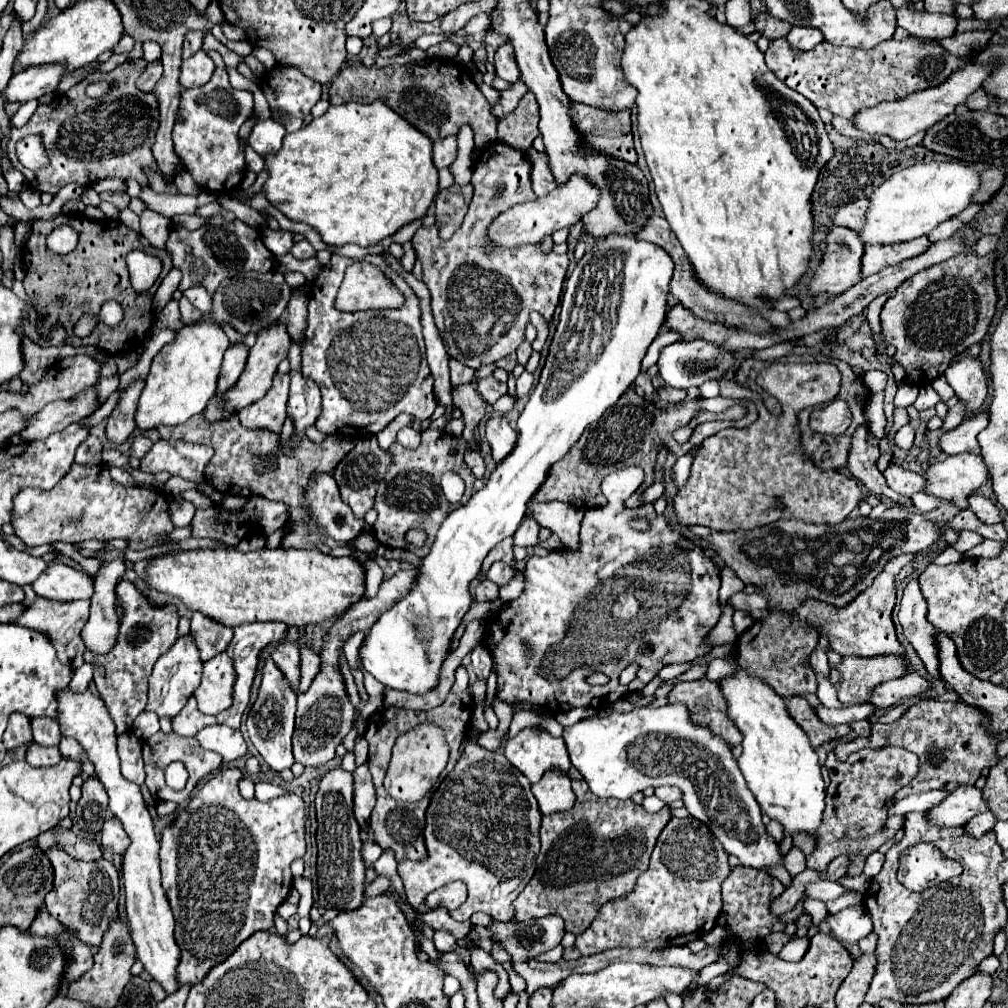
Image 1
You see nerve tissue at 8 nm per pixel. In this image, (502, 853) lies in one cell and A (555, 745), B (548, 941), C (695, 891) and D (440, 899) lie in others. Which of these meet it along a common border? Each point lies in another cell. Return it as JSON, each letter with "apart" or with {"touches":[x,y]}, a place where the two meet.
{"A":{"touches":[516,767]},"B":{"touches":[502,921]},"C":"apart","D":{"touches":[448,883]}}

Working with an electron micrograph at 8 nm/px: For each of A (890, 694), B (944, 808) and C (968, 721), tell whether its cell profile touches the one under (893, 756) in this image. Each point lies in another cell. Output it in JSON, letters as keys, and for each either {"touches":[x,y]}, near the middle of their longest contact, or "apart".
{"A":"apart","B":"apart","C":{"touches":[883,747]}}

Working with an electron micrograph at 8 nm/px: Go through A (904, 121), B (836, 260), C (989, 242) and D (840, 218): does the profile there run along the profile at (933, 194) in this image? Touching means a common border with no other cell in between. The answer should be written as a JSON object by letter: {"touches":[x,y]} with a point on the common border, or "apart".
{"A":"apart","B":{"touches":[859,237]},"C":"apart","D":{"touches":[864,214]}}

